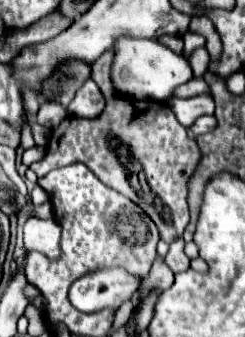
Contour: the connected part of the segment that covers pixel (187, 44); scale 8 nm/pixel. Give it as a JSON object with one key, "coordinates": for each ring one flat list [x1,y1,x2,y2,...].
{"coordinates":[[186,32,182,38,184,38,184,56,188,56,194,48,206,44,206,38,202,34,196,34,196,32]]}

